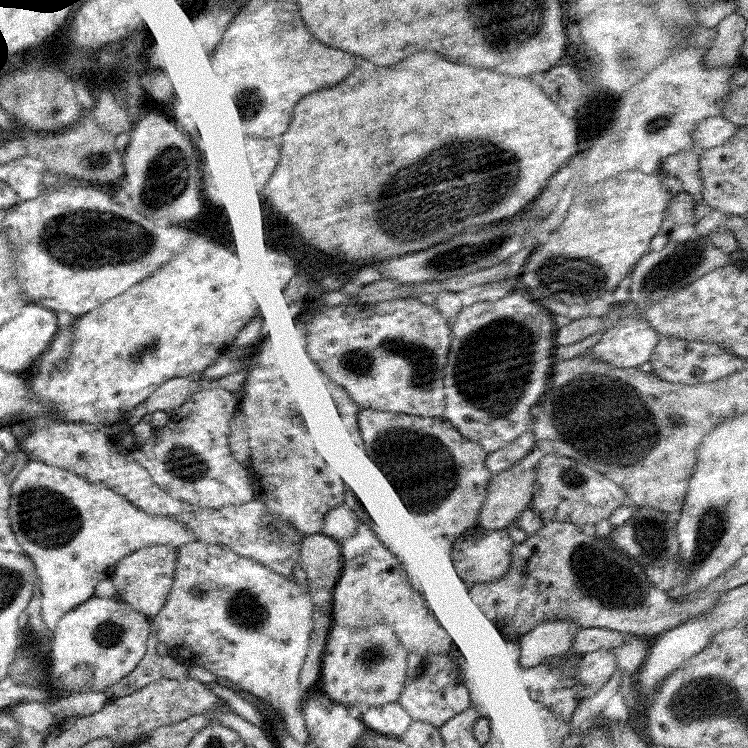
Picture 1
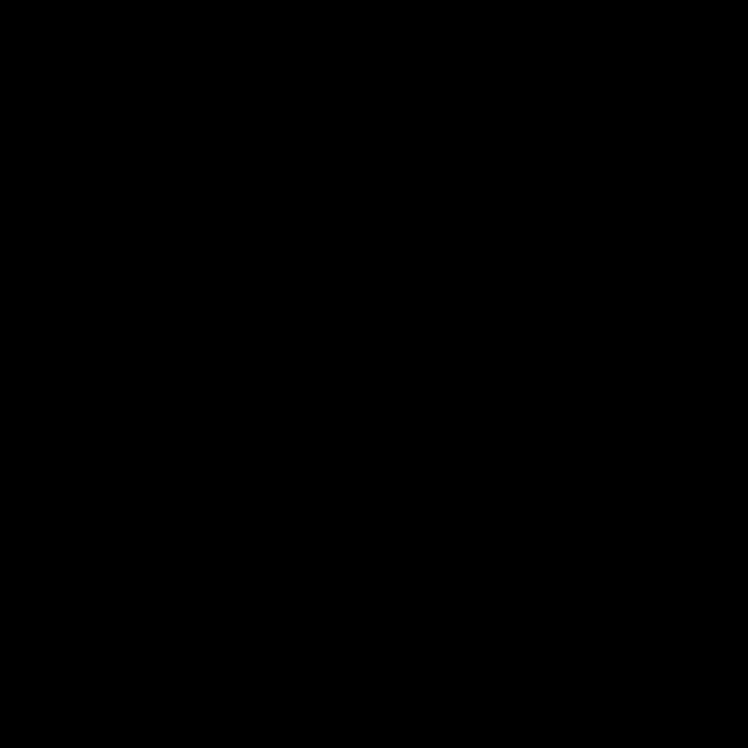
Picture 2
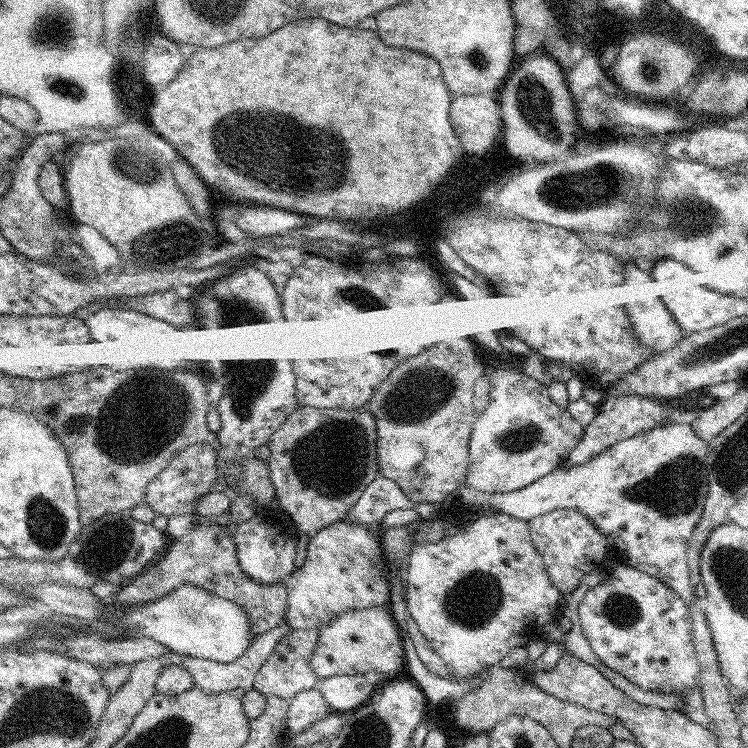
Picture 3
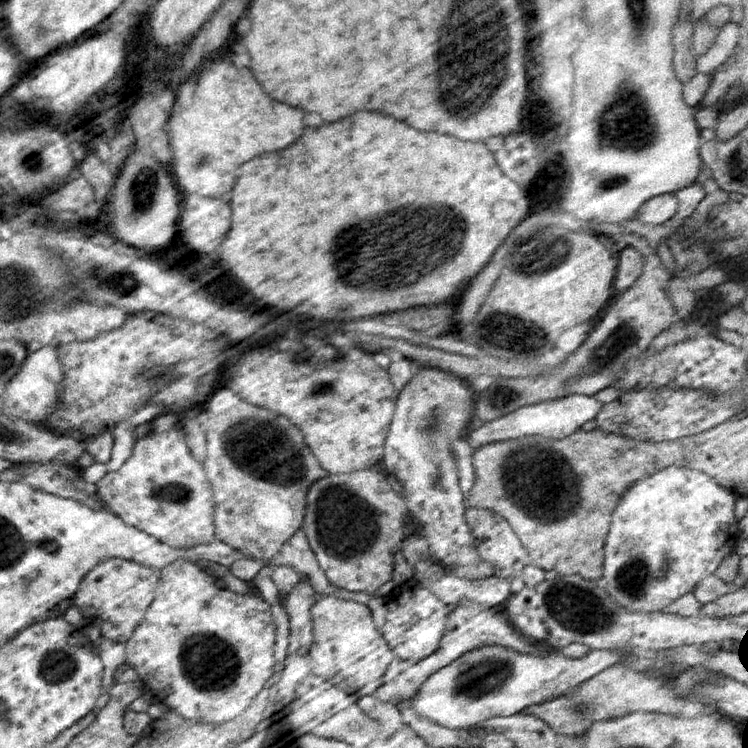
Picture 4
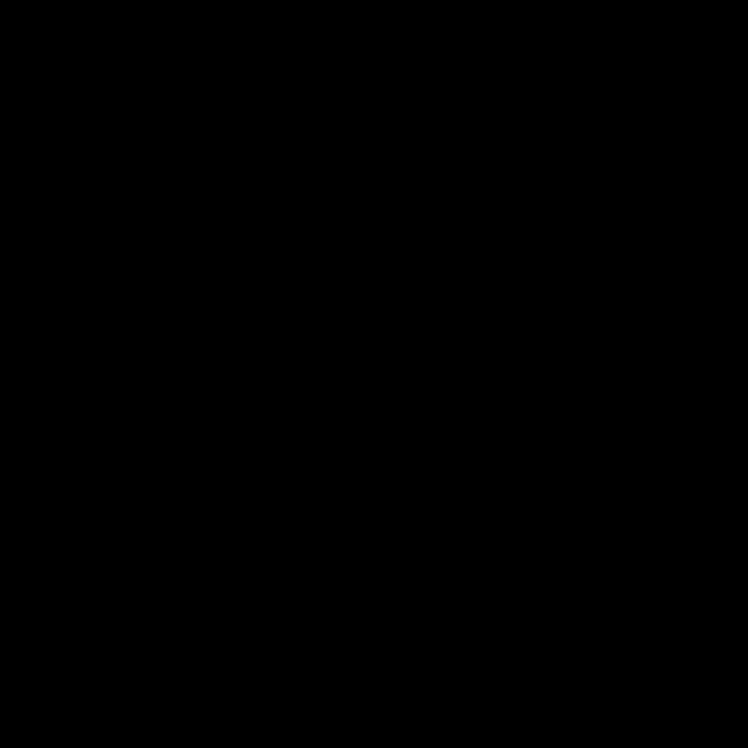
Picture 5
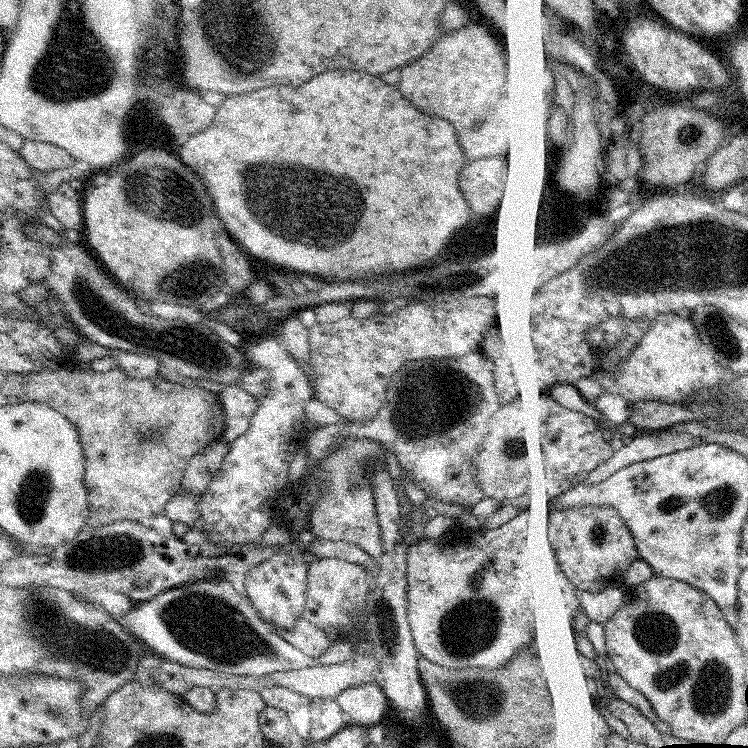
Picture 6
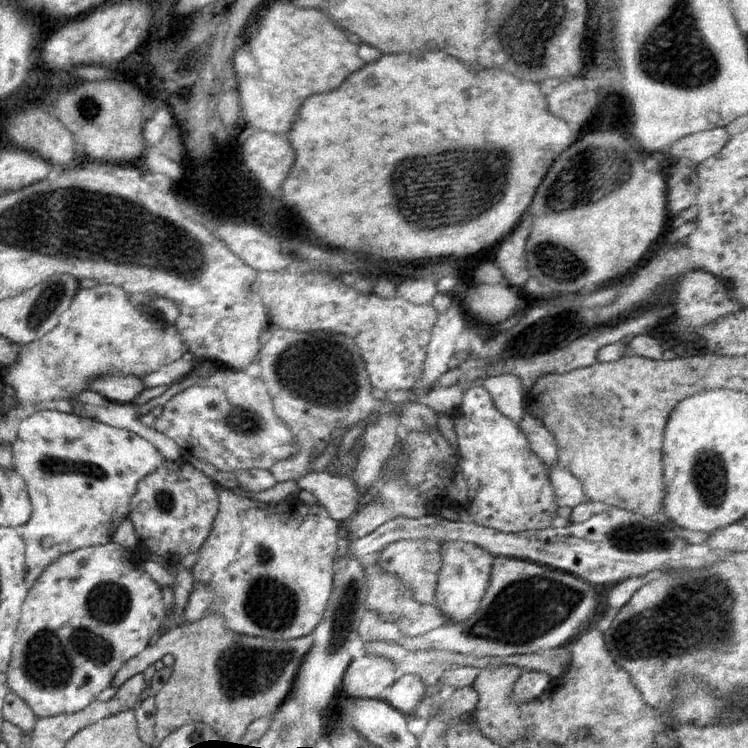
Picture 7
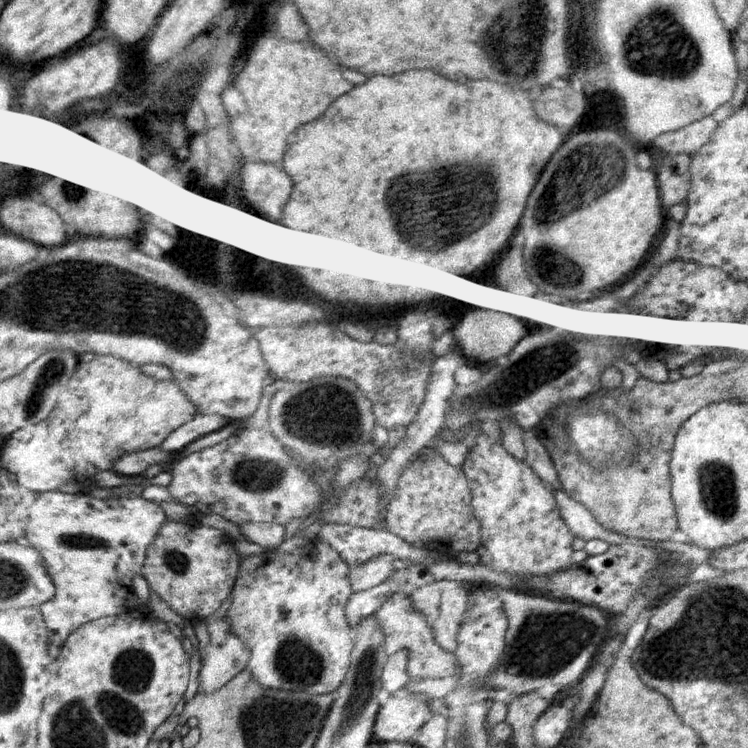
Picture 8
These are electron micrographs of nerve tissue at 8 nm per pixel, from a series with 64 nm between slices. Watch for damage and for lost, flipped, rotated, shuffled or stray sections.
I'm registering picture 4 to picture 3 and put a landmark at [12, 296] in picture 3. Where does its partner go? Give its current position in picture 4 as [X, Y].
[668, 378]

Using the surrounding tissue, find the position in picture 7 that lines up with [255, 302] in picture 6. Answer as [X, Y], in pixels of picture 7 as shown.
[494, 282]

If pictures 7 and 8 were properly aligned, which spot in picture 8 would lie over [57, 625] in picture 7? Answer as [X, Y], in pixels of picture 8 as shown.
[88, 693]

